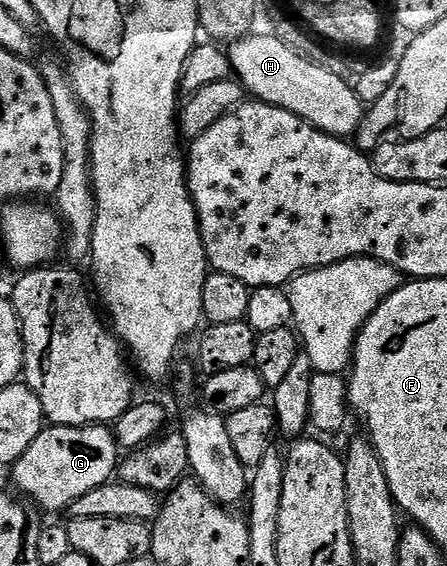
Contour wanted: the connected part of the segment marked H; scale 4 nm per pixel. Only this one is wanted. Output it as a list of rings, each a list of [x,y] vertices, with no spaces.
[[[247,34],[241,40],[233,41],[228,55],[233,75],[242,81],[243,88],[255,101],[288,110],[329,136],[350,138],[357,133],[364,105],[347,77],[324,70],[324,66],[302,56],[295,48],[289,48],[273,34],[254,35]]]

